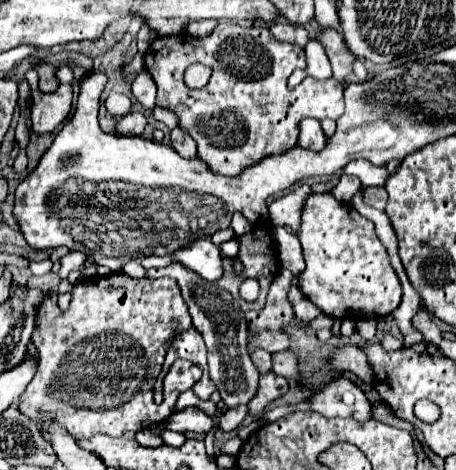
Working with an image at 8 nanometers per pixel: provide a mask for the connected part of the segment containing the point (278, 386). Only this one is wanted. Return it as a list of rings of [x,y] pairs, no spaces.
[[[269,372],[269,374],[261,376],[259,390],[257,390],[255,398],[249,402],[251,415],[260,415],[267,404],[271,404],[271,402],[273,402],[273,400],[277,400],[279,396],[283,396],[287,390],[289,390],[289,384],[287,384],[287,380],[285,380],[285,378],[275,376],[273,372]]]

